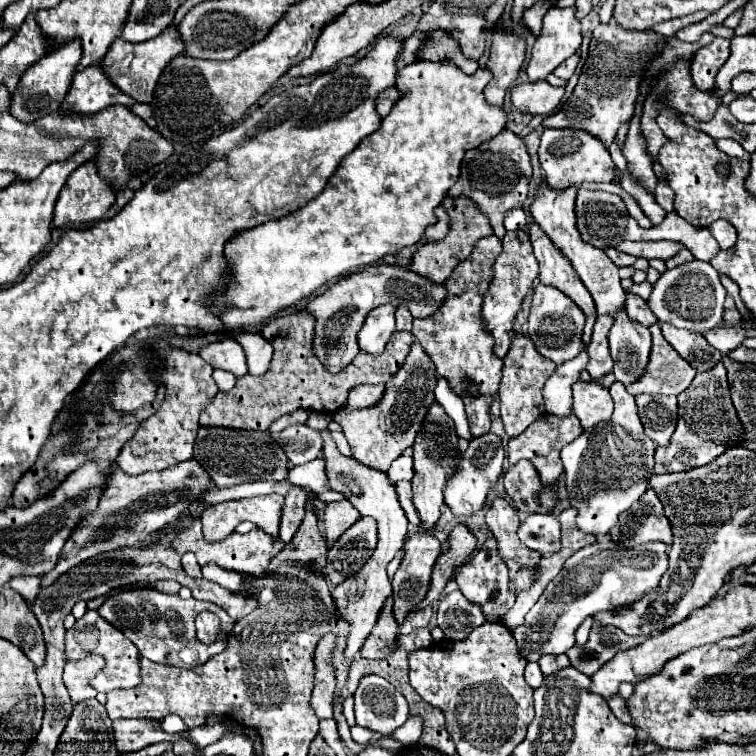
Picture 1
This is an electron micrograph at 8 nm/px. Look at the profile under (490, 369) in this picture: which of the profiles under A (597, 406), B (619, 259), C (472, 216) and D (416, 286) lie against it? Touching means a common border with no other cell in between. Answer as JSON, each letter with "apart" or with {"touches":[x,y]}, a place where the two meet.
{"A":"apart","B":"apart","C":{"touches":[467,257]},"D":{"touches":[437,307]}}

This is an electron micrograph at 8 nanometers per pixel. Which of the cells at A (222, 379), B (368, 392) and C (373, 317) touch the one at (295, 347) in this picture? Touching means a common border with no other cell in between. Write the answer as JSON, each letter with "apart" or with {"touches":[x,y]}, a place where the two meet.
{"A":{"touches":[229,389]},"B":{"touches":[359,385]},"C":{"touches":[379,353]}}

